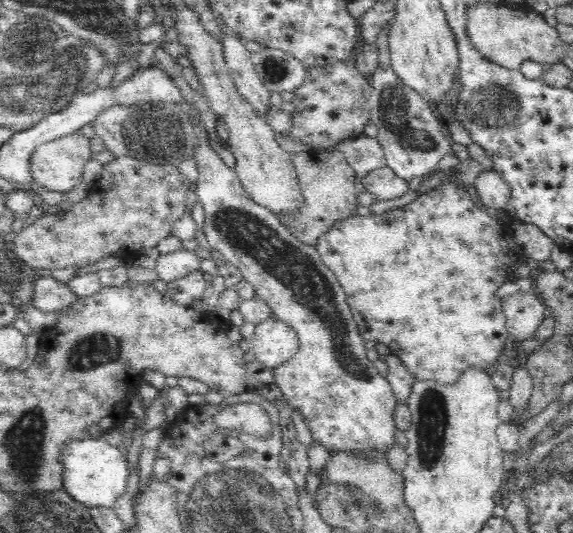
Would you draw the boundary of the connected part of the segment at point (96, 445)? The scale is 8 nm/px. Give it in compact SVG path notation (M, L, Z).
M82 439L71 441L62 451L63 489L74 501L87 508L113 507L114 501L124 495L128 483L129 468L125 456L106 440Z

